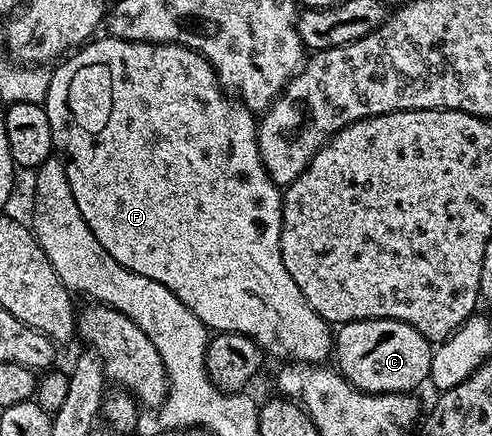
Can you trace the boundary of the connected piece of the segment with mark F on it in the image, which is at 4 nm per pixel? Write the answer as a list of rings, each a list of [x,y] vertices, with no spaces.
[[[102,36],[71,52],[61,62],[63,65],[51,72],[48,95],[44,102],[48,123],[52,127],[52,143],[60,154],[62,164],[66,166],[72,199],[76,199],[76,207],[80,207],[80,215],[84,215],[84,223],[88,223],[92,235],[100,239],[100,247],[104,247],[104,251],[108,251],[108,255],[112,255],[112,259],[116,259],[116,263],[128,271],[156,279],[156,283],[172,291],[172,295],[176,295],[176,299],[180,299],[188,311],[202,320],[207,330],[244,335],[250,341],[257,341],[263,354],[270,356],[271,353],[279,357],[282,363],[325,362],[325,357],[331,356],[334,347],[332,329],[311,307],[308,299],[300,295],[300,287],[296,287],[292,275],[288,275],[288,267],[284,267],[284,259],[280,255],[283,190],[270,180],[260,159],[255,114],[222,88],[218,74],[196,51],[183,45],[156,45],[153,41],[121,41],[118,37]]]

